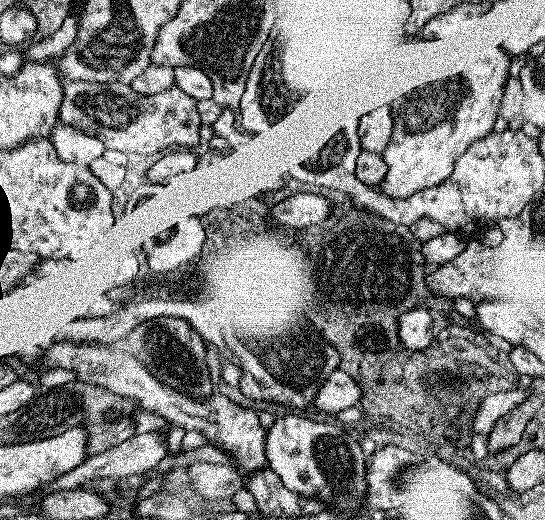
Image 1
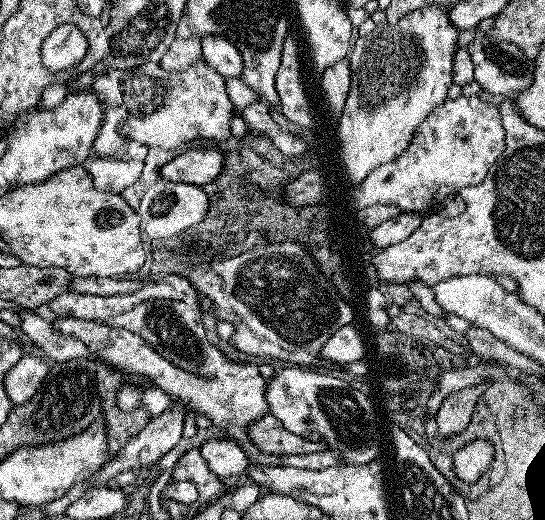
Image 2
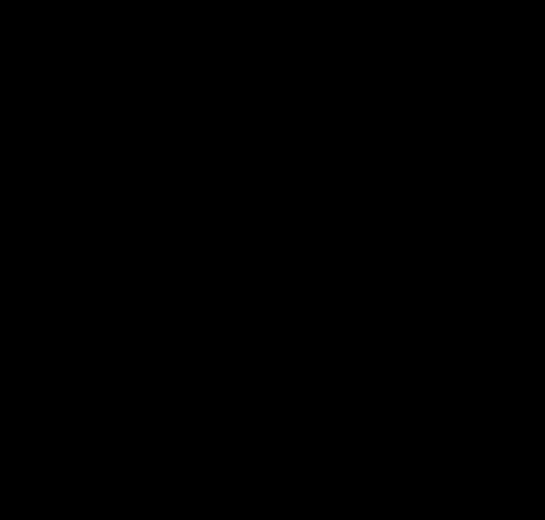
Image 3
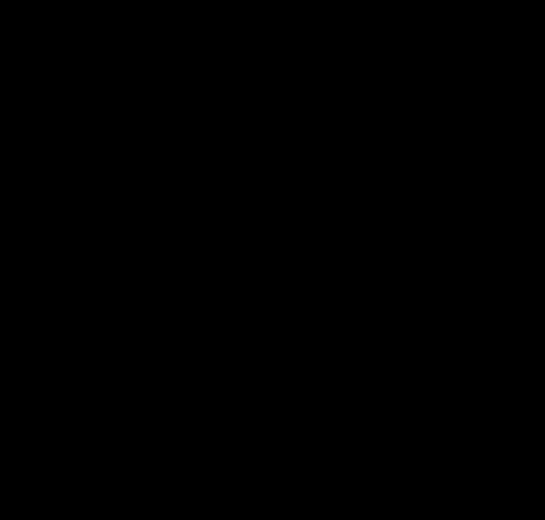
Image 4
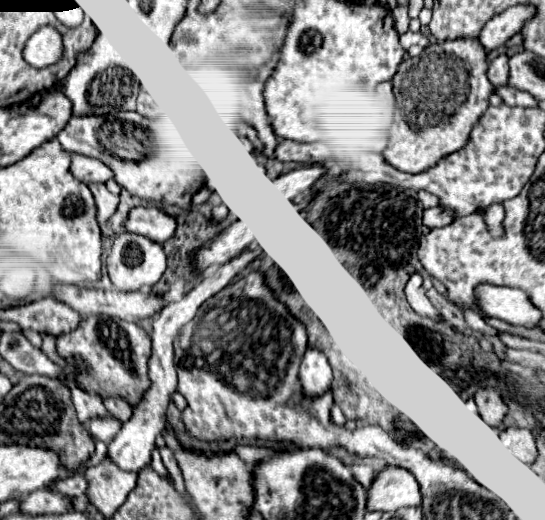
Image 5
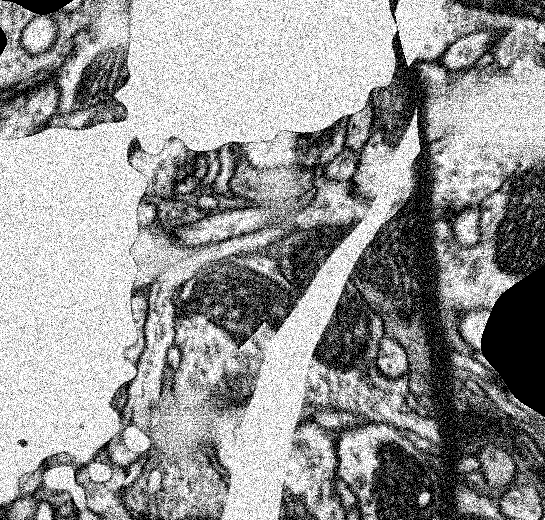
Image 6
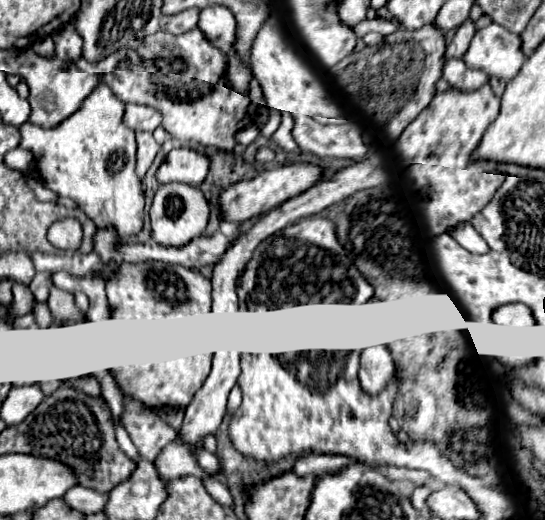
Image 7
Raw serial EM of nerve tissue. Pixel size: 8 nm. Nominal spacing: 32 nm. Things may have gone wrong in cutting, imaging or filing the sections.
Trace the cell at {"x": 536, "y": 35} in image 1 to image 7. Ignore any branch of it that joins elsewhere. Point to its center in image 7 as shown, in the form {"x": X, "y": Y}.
{"x": 457, "y": 9}

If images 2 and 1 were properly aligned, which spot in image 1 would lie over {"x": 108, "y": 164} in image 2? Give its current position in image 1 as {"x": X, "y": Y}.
{"x": 72, "y": 138}

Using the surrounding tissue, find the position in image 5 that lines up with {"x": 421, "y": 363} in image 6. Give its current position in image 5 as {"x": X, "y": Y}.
{"x": 343, "y": 364}

